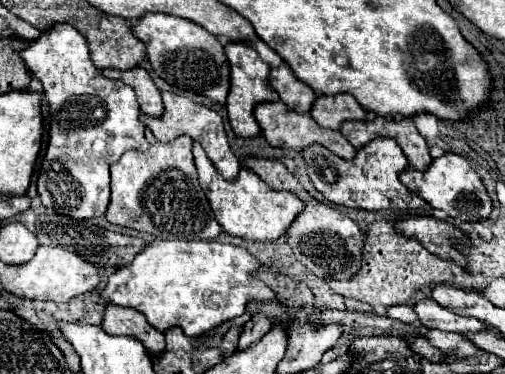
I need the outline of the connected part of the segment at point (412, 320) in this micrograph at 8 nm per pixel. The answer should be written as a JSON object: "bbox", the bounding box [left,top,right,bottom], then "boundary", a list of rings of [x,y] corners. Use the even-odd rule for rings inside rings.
{"bbox":[386,306,418,324],"boundary":[[[392,306],[386,312],[386,316],[392,318],[392,320],[400,320],[404,324],[418,324],[418,318],[412,312],[412,306]]]}

